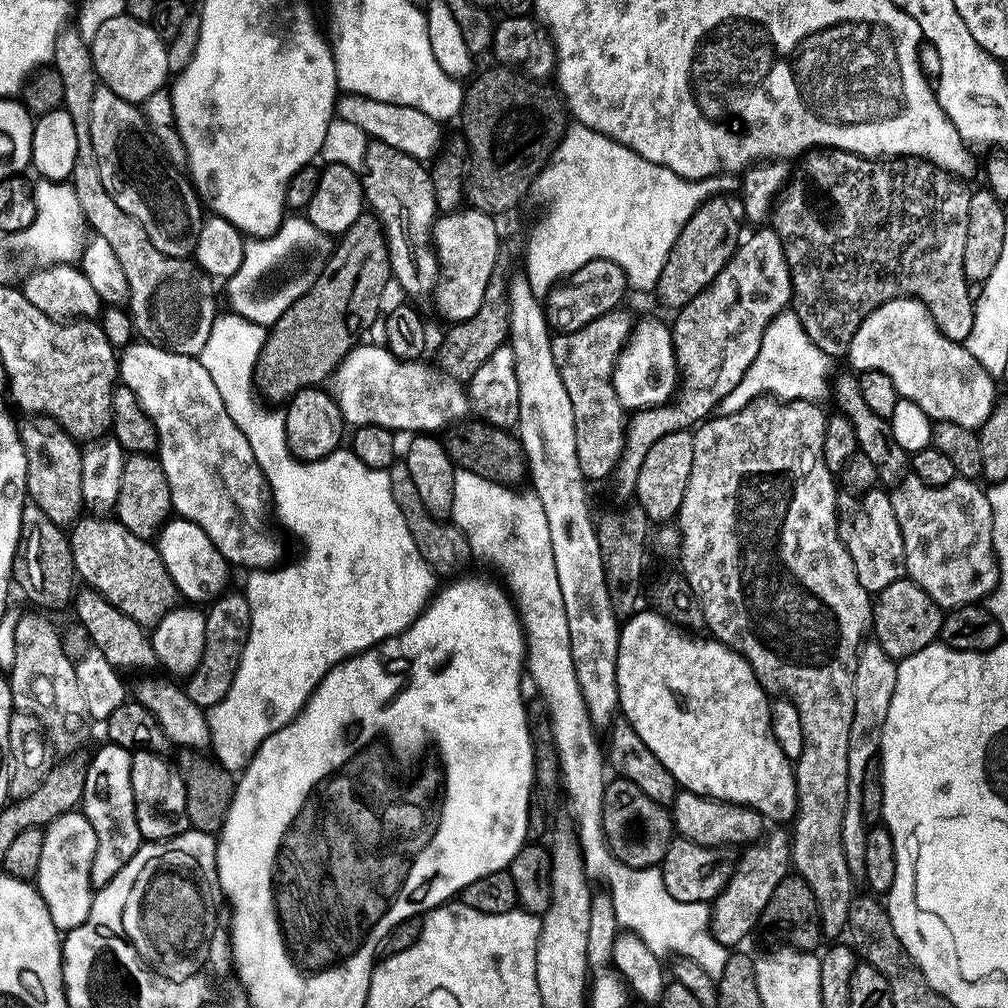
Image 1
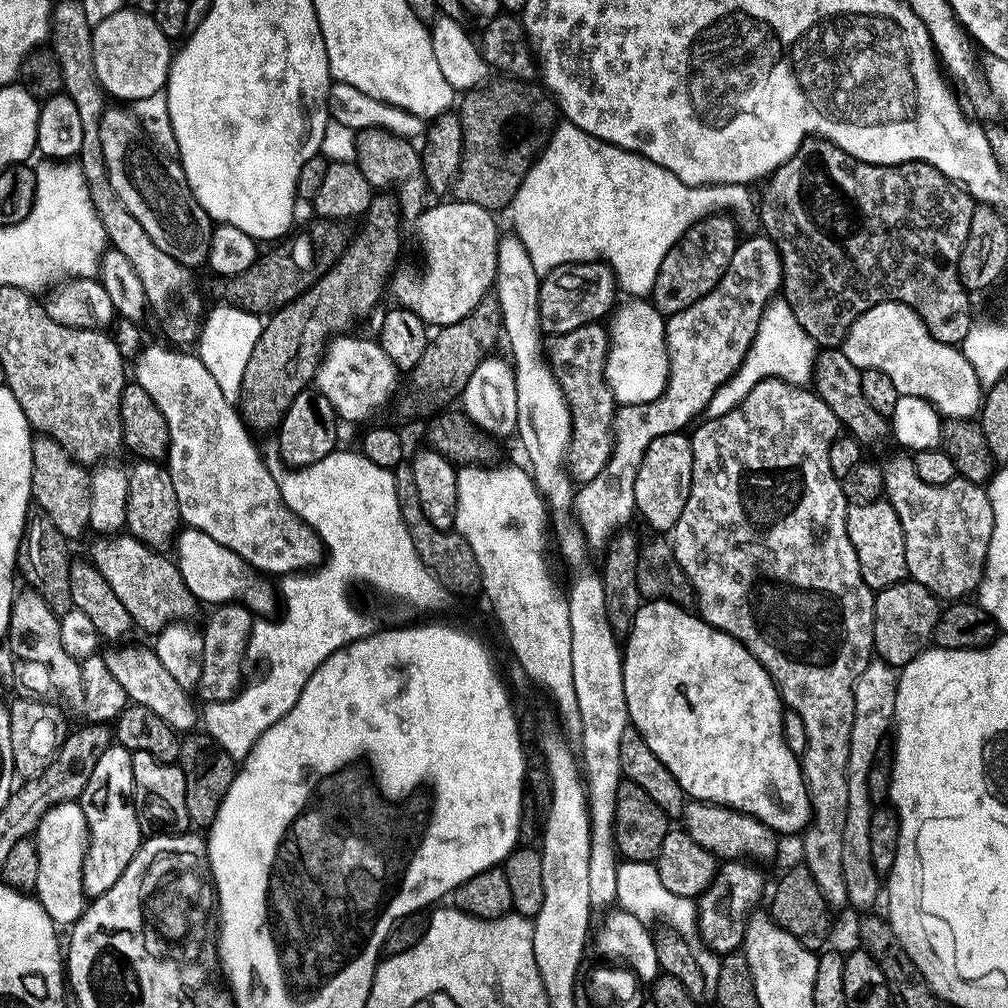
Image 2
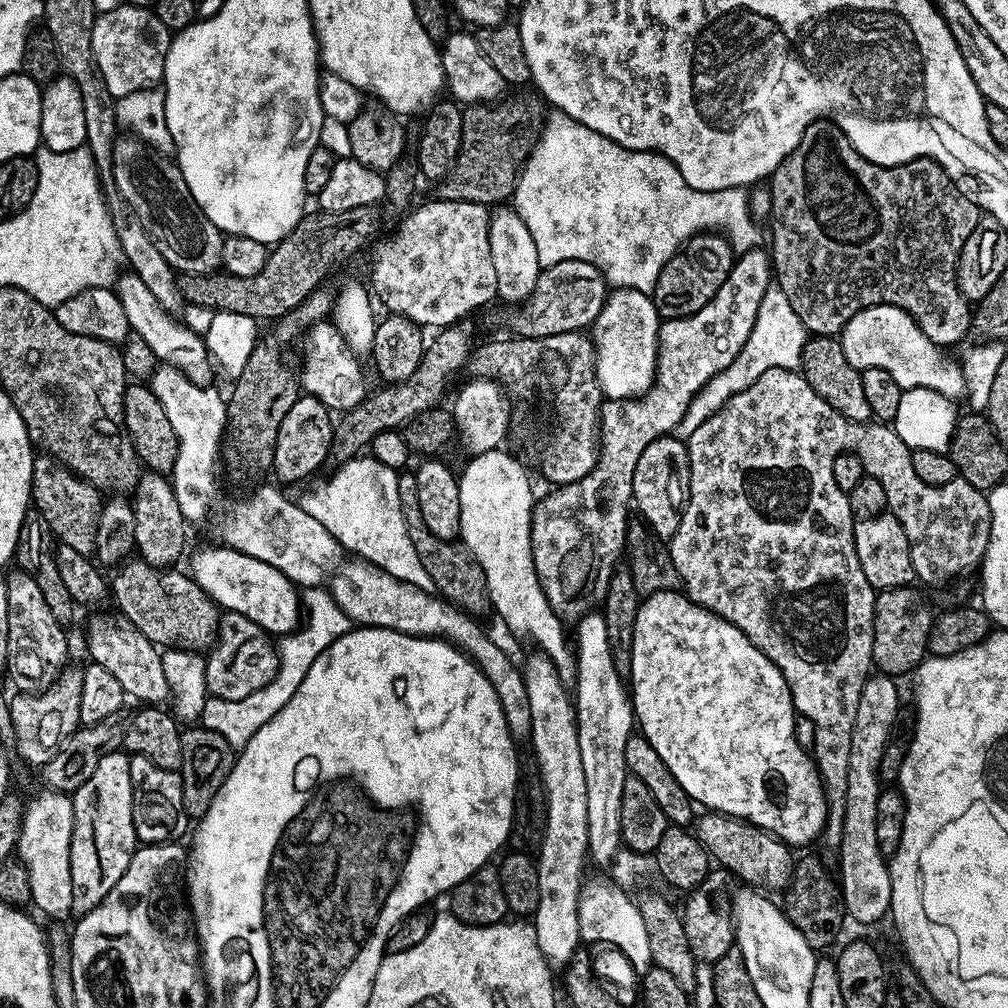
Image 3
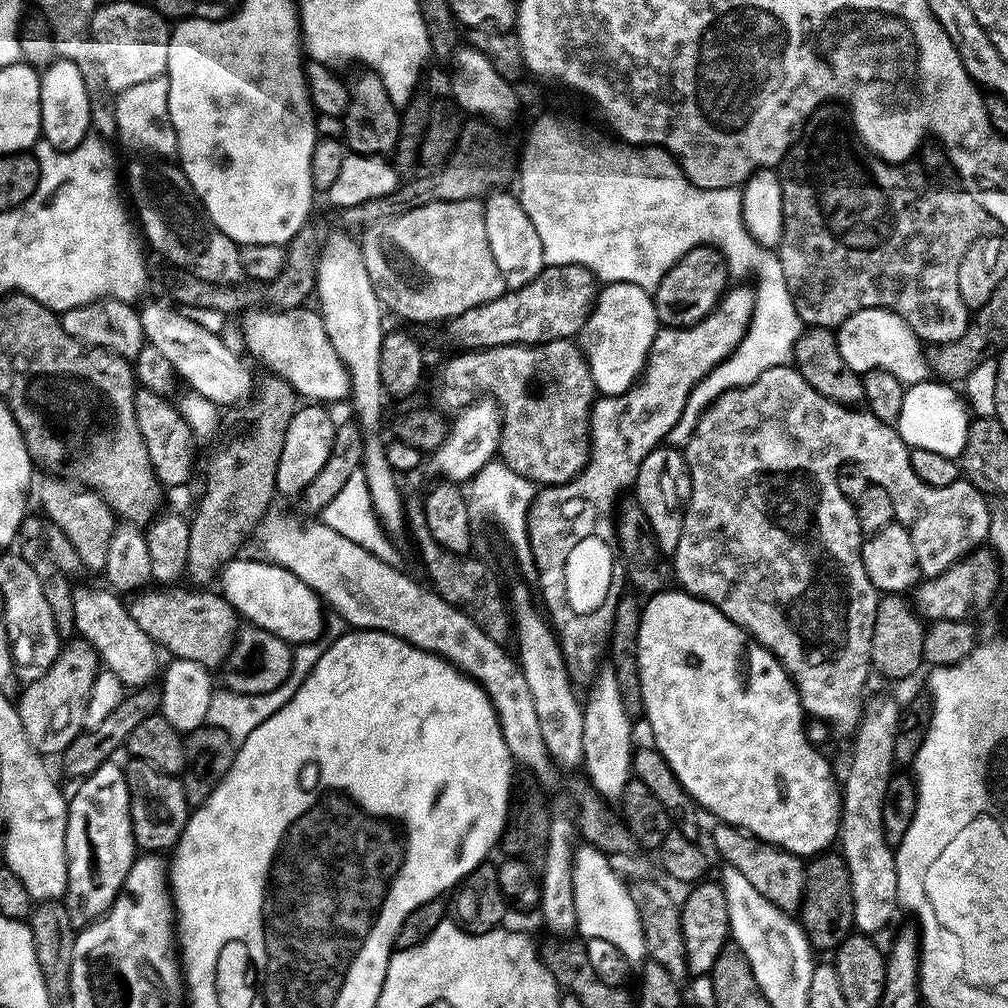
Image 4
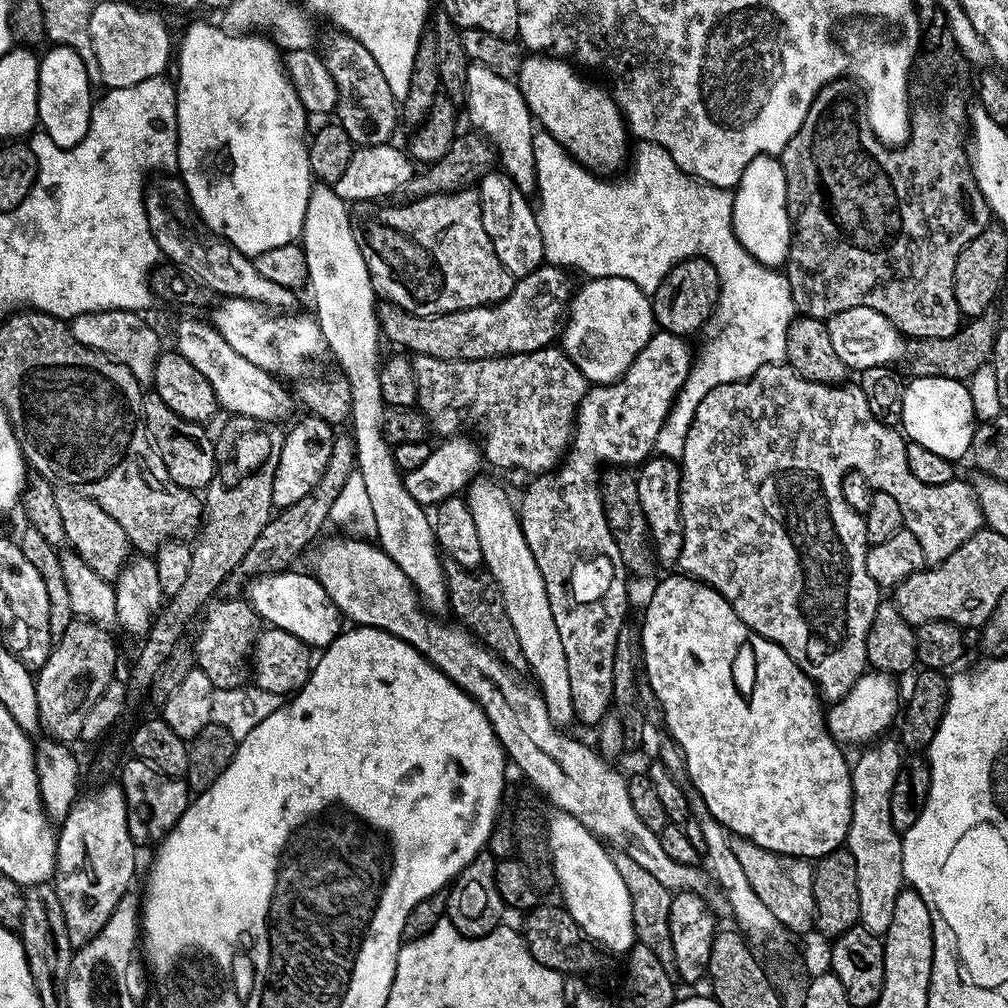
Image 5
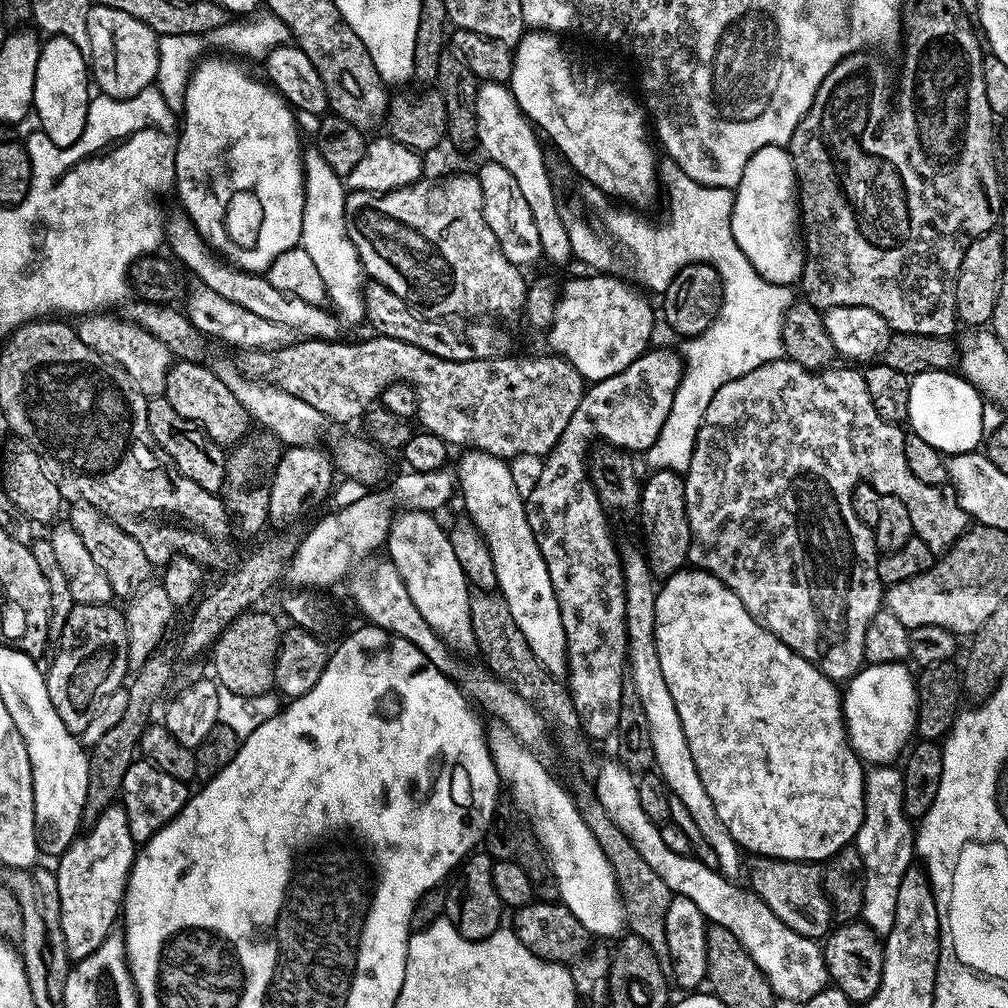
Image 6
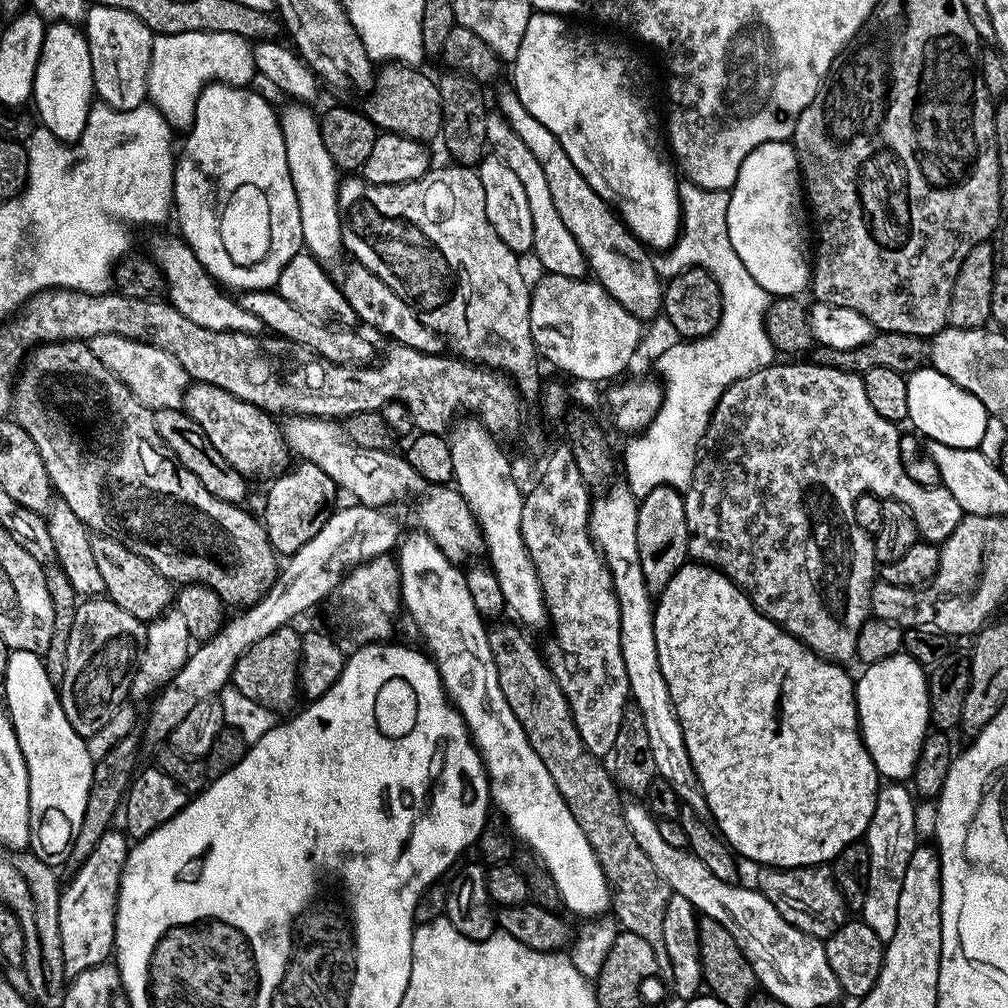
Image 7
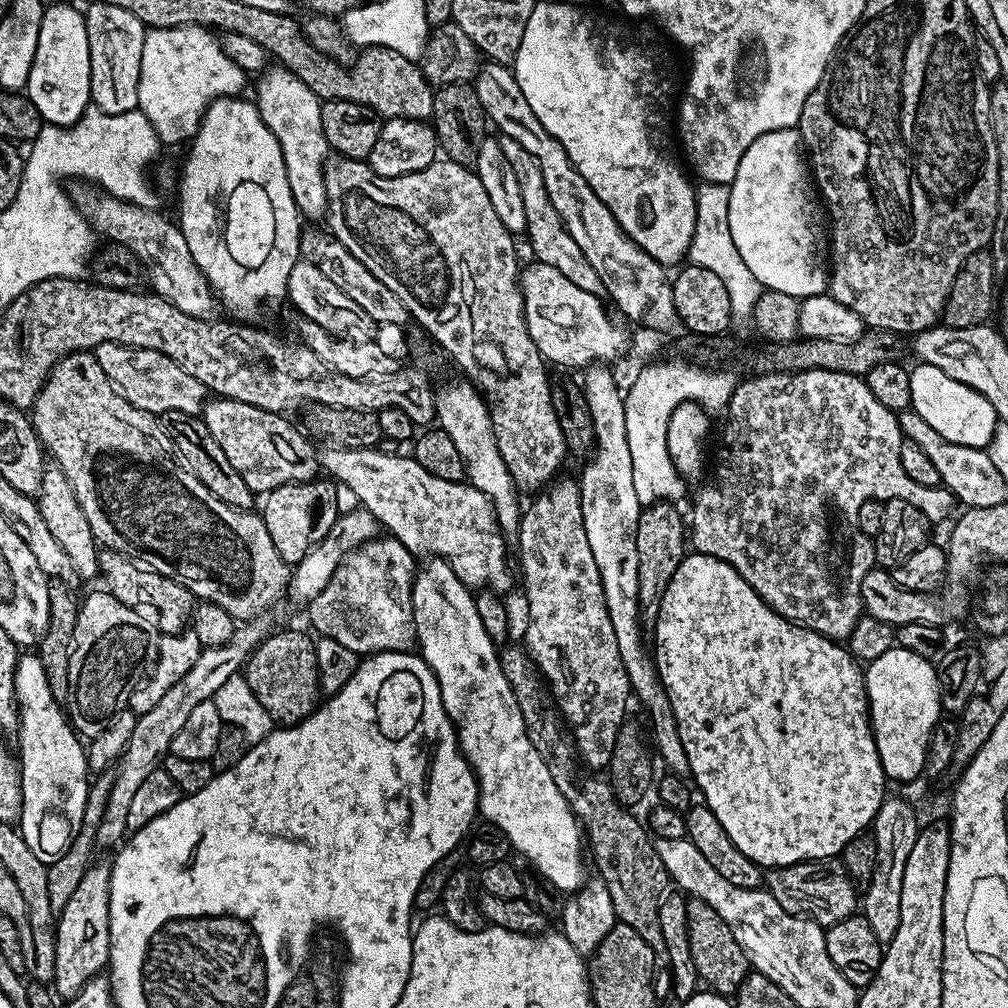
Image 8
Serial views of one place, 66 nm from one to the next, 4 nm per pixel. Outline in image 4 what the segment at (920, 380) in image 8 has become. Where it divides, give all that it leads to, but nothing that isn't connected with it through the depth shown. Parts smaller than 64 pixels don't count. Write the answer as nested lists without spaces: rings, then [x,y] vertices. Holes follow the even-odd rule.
[[[948,382],[913,384],[902,398],[902,414],[895,422],[895,429],[909,449],[935,450],[938,454],[956,458],[964,451],[968,437],[970,412],[965,401]]]

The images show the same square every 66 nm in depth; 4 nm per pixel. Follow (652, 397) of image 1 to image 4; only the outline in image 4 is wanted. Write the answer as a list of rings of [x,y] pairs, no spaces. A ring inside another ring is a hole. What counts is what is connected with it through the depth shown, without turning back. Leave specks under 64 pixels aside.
[[[605,283],[599,289],[594,307],[578,333],[597,393],[617,396],[637,383],[657,331],[656,306],[649,292],[633,284]]]

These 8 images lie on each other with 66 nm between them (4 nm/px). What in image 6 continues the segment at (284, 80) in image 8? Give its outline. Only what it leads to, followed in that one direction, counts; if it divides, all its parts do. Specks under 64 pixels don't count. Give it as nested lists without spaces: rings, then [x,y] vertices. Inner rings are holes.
[[[315,150],[305,151],[302,156],[304,162],[304,205],[302,206],[302,234],[300,244],[310,254],[310,259],[314,261],[314,267],[318,270],[319,277],[322,278],[324,295],[327,303],[332,303],[331,311],[344,324],[361,323],[364,320],[364,298],[362,289],[366,283],[366,273],[364,265],[358,258],[358,250],[354,250],[354,242],[350,242],[348,231],[346,230],[346,184],[334,170],[330,170],[322,154]]]

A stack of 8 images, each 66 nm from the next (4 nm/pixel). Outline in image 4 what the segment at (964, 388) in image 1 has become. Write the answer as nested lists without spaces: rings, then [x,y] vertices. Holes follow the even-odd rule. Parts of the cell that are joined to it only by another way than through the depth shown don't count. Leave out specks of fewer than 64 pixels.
[[[868,307],[847,316],[838,325],[836,341],[850,370],[863,374],[881,368],[894,374],[894,378],[901,380],[905,386],[922,384],[929,379],[926,352],[920,337],[912,333],[910,326],[904,323],[898,313],[889,312],[887,308]]]

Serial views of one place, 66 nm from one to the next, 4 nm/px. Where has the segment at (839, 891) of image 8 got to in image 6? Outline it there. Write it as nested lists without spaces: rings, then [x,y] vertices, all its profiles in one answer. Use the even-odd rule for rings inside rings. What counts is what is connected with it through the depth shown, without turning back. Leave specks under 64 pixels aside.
[[[752,856],[746,864],[751,891],[790,930],[819,941],[827,937],[834,924],[832,907],[824,893],[824,870],[819,863],[807,860],[775,860],[769,856]]]

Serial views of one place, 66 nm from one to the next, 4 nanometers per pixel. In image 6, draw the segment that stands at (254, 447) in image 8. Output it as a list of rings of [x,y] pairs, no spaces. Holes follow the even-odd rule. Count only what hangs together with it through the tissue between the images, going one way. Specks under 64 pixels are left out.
[[[180,358],[173,363],[167,374],[164,399],[170,402],[180,418],[186,418],[197,428],[203,429],[215,444],[224,448],[238,444],[247,437],[246,424],[251,423],[247,407],[237,402],[225,379],[220,380],[210,369],[190,361]]]

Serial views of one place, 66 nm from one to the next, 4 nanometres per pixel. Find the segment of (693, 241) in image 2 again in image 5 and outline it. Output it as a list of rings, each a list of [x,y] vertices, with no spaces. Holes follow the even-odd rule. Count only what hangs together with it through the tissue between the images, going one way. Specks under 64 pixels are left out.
[[[692,256],[689,260],[684,260],[680,264],[675,264],[668,271],[668,277],[658,286],[658,290],[651,293],[652,314],[655,323],[663,331],[673,332],[675,336],[687,337],[688,332],[696,332],[712,316],[712,311],[717,311],[720,303],[720,272],[714,270],[711,262],[702,256]]]

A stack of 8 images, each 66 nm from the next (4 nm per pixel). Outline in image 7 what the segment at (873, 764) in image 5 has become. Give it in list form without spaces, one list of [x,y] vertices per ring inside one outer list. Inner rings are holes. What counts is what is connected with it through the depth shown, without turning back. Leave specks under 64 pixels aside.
[[[885,783],[876,795],[874,814],[868,823],[866,843],[870,854],[870,874],[862,905],[862,919],[885,942],[894,938],[894,930],[898,930],[898,894],[902,894],[906,862],[910,862],[910,854],[914,854],[918,846],[915,802],[917,803],[907,783]]]

